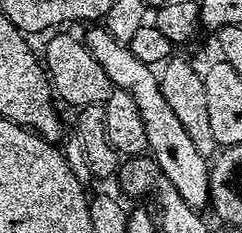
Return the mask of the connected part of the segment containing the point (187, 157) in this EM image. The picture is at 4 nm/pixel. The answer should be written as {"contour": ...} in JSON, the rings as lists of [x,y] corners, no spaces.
{"contour":[[[91,26],[88,28],[91,29],[83,34],[83,41],[88,50],[97,62],[101,63],[112,85],[129,92],[141,111],[150,157],[154,159],[157,166],[164,172],[165,178],[172,183],[173,188],[189,207],[196,210],[206,209],[211,203],[211,164],[208,157],[203,156],[197,150],[197,146],[183,129],[182,123],[178,121],[177,114],[170,109],[169,102],[161,93],[156,71],[150,65],[141,62],[131,52],[128,45],[117,42],[112,35],[109,35],[106,27]]]}

